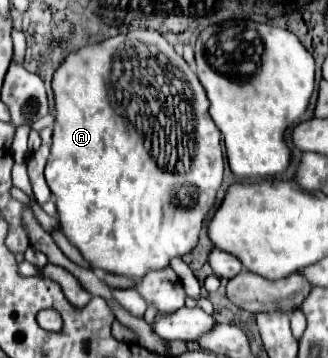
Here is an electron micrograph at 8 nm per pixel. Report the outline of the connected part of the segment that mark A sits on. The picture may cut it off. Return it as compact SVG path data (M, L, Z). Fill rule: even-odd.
M136 30L128 34L118 34L114 38L106 38L98 44L90 44L80 48L78 52L72 52L56 70L52 88L54 88L54 100L56 100L56 124L54 124L54 136L52 136L52 150L50 150L50 158L44 174L58 208L60 230L64 232L68 242L80 250L82 258L90 264L90 268L94 270L100 268L104 272L128 276L134 280L144 278L150 270L162 270L170 266L170 260L176 256L190 254L198 244L198 236L208 212L214 208L216 192L222 186L222 174L224 174L220 130L216 128L216 124L208 114L206 90L200 86L200 80L190 70L190 66L182 58L178 58L174 48L164 40L162 34L158 34L156 30ZM152 146L154 150L166 150L168 164L164 168L158 166L158 162L154 162L154 156L150 152Z

